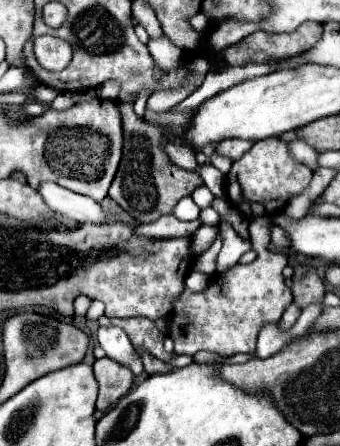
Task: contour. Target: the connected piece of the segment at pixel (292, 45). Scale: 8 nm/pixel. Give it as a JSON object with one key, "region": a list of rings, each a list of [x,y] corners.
{"region":[[[304,22],[292,34],[268,34],[254,32],[242,42],[228,46],[218,54],[226,66],[244,66],[244,64],[262,64],[272,60],[282,60],[296,56],[312,48],[322,36],[322,24]]]}

